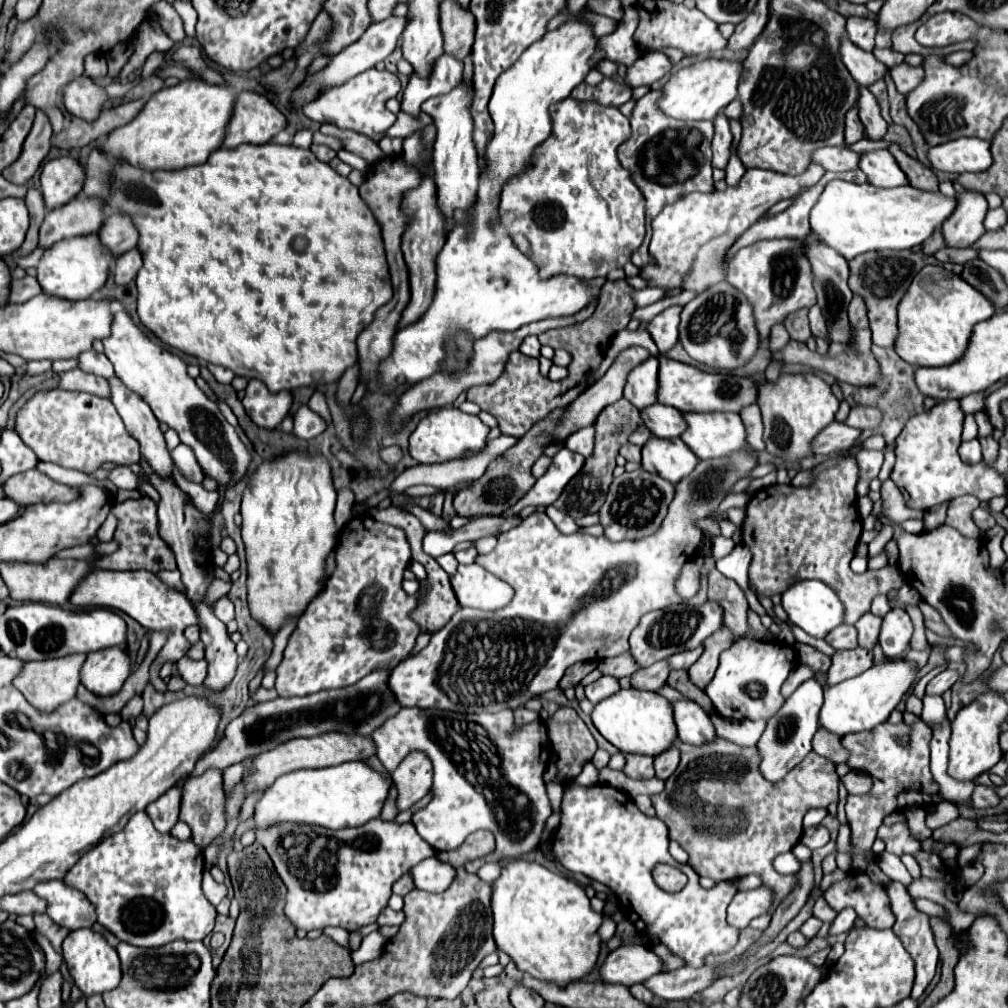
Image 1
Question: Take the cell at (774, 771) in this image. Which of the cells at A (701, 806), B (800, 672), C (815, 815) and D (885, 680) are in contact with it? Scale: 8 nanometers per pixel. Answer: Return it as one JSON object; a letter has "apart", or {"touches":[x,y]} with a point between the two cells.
{"A":{"touches":[784,775]},"B":{"touches":[799,685]},"C":"apart","D":{"touches":[818,715]}}

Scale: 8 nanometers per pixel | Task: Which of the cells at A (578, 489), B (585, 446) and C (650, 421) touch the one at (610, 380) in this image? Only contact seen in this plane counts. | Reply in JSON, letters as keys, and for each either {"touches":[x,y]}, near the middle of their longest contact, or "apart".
{"A":{"touches":[605,408]},"B":{"touches":[579,430]},"C":"apart"}

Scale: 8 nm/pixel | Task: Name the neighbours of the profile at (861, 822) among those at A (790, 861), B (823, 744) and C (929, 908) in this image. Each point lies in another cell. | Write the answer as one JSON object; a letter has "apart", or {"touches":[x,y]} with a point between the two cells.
{"A":"apart","B":{"touches":[845,749]},"C":"apart"}

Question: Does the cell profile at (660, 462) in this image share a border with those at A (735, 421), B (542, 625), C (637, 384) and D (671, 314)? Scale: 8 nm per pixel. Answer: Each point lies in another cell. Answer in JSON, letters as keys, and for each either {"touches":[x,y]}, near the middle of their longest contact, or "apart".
{"A":{"touches":[689,448]},"B":{"touches":[688,473]},"C":"apart","D":"apart"}

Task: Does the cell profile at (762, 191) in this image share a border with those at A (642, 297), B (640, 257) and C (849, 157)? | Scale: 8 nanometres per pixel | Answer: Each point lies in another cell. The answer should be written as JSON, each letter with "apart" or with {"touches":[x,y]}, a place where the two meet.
{"A":{"touches":[658,286]},"B":{"touches":[657,215]},"C":{"touches":[821,165]}}

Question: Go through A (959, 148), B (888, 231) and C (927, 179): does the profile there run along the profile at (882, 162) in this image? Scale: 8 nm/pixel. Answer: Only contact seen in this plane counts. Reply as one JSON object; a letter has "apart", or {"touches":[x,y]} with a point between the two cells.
{"A":"apart","B":{"touches":[885,187]},"C":{"touches":[899,166]}}

